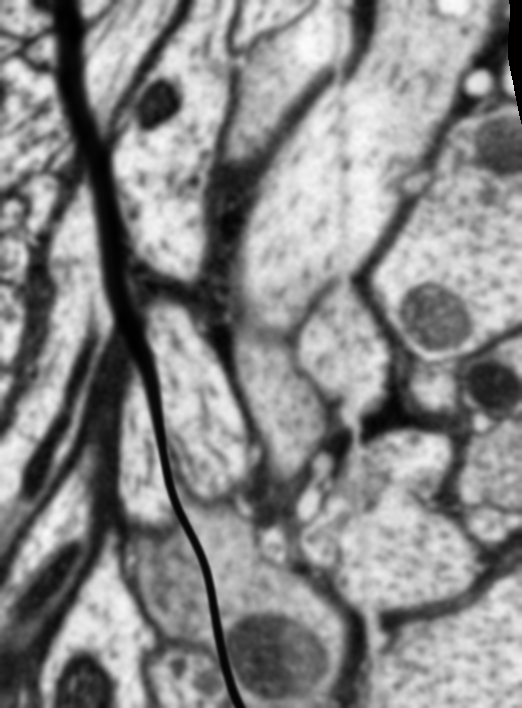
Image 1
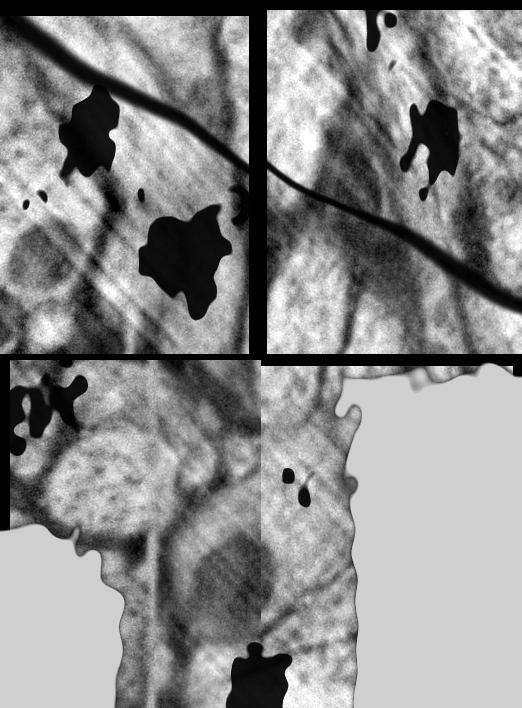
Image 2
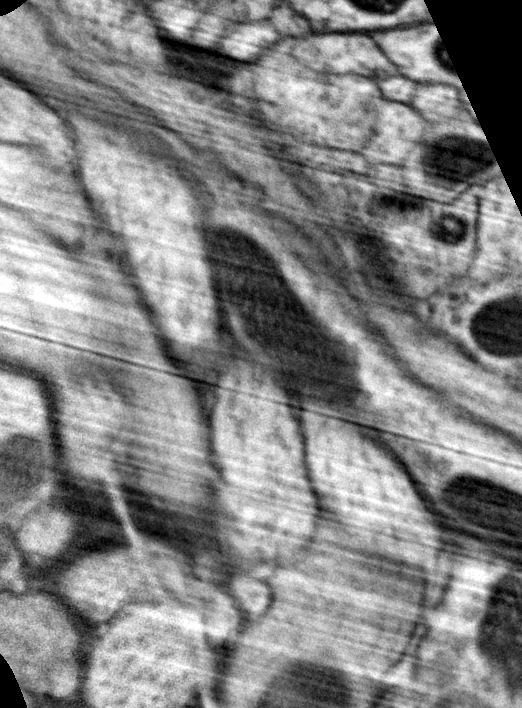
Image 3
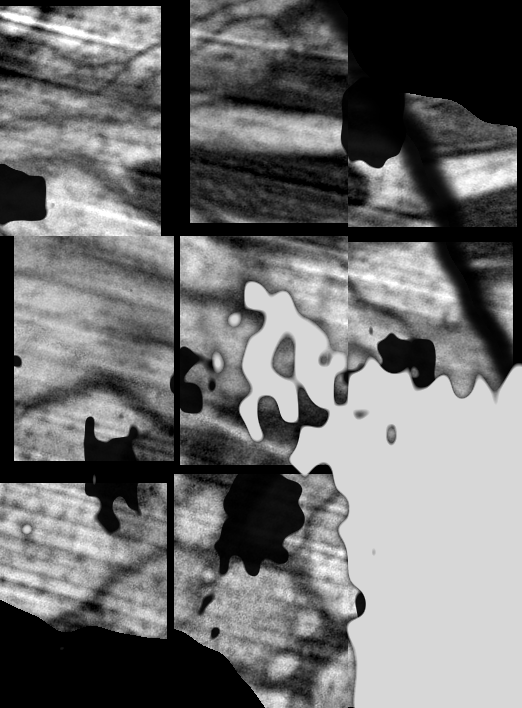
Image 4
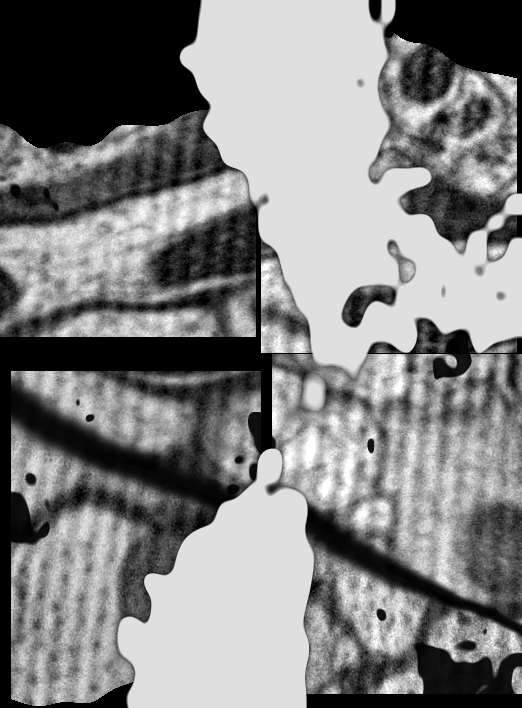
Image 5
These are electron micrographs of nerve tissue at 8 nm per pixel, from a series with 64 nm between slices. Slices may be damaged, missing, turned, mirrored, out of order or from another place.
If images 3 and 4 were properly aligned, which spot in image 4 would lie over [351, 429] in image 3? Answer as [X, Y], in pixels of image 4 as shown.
[382, 220]

